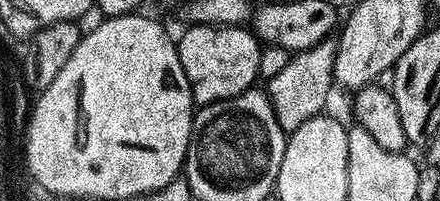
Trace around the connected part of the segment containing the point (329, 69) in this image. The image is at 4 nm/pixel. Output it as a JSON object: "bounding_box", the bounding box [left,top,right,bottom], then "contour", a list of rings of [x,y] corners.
{"bounding_box":[268,37,337,133],"contour":[[[331,37],[320,41],[312,49],[291,54],[288,65],[284,65],[283,71],[268,80],[268,94],[272,101],[272,109],[283,131],[289,133],[300,129],[304,121],[308,121],[314,115],[323,114],[325,107],[322,106],[330,99],[330,87],[335,86],[334,66],[337,52],[337,38]]]}

